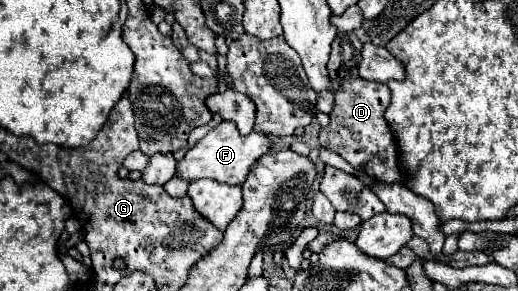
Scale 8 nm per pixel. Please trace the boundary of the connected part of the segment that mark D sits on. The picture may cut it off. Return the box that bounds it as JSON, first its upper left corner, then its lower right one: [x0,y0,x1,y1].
[319,79,407,183]

